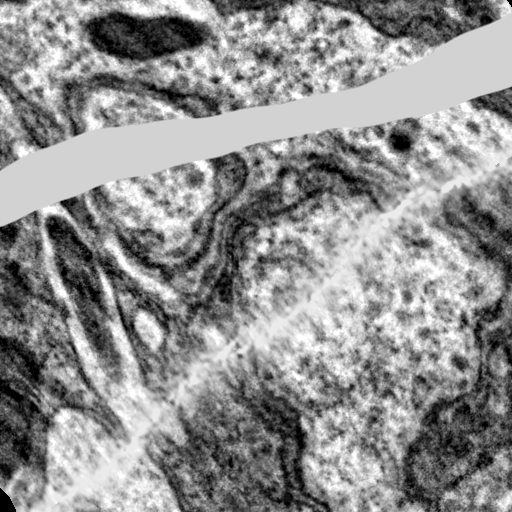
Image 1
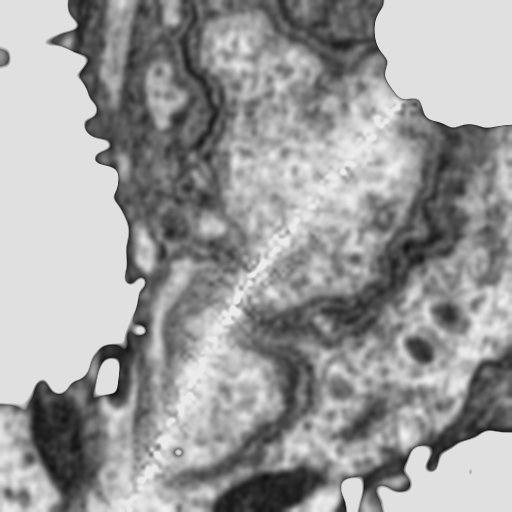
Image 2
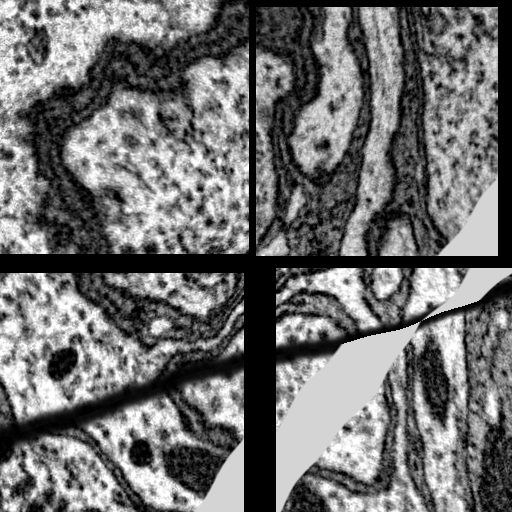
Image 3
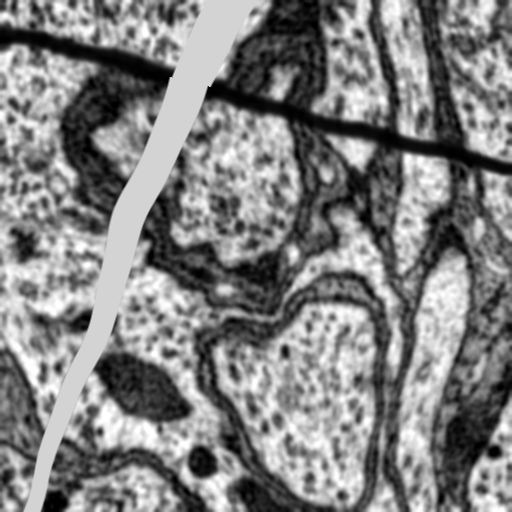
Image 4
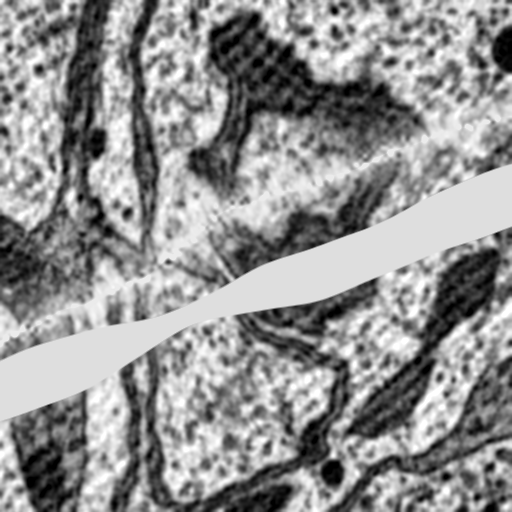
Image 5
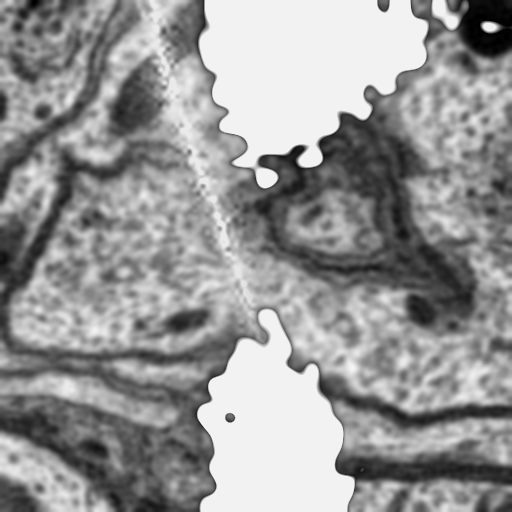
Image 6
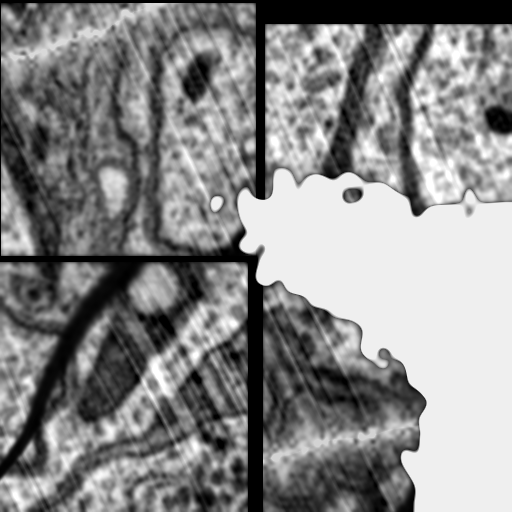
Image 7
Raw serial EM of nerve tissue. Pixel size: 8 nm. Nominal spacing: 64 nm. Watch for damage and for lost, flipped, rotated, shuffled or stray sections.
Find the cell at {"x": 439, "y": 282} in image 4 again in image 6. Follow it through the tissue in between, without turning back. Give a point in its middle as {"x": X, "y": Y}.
{"x": 89, "y": 391}

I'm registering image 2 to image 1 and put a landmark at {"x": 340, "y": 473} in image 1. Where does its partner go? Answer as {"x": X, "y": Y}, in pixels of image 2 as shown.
{"x": 222, "y": 39}

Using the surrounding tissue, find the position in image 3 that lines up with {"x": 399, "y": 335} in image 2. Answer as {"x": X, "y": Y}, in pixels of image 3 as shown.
{"x": 80, "y": 349}

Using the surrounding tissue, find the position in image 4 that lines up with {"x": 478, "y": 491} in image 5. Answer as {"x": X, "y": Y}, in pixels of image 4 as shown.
{"x": 21, "y": 499}

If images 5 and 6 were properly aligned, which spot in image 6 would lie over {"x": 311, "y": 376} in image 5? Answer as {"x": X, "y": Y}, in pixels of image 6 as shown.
{"x": 166, "y": 206}

